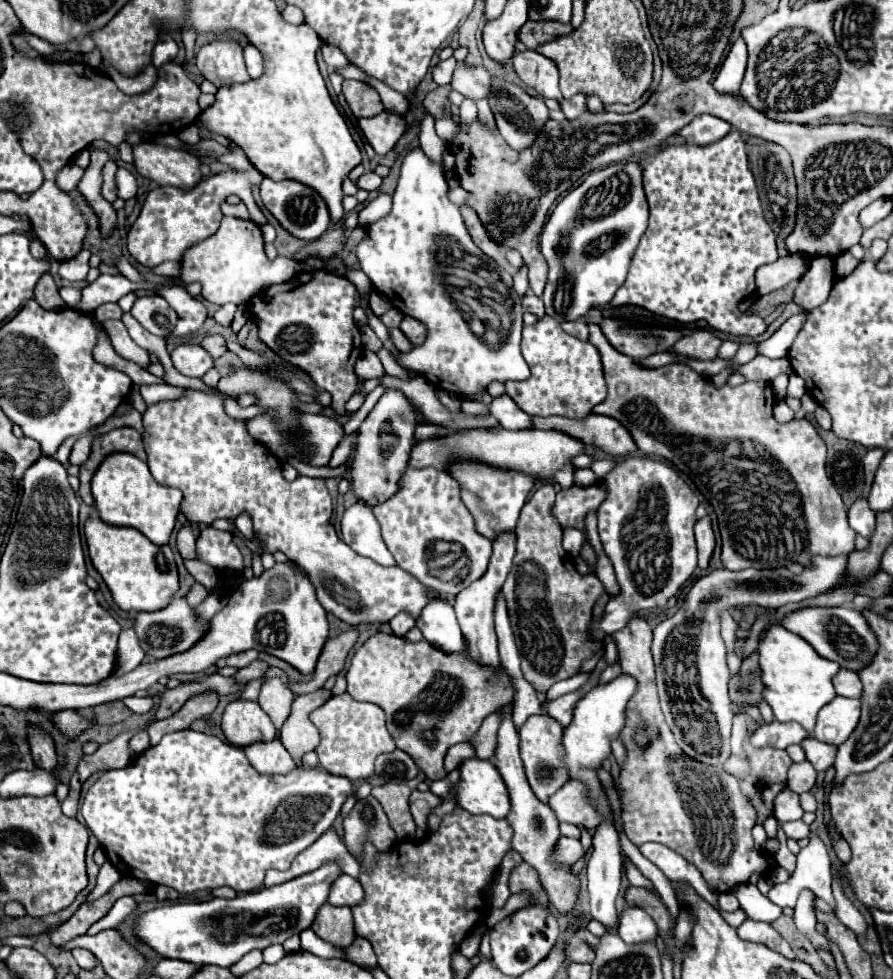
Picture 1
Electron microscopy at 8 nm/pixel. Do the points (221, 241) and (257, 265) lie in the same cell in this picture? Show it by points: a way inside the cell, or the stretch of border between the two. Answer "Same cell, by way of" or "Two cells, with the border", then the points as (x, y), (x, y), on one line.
Same cell, by way of (235, 260)

